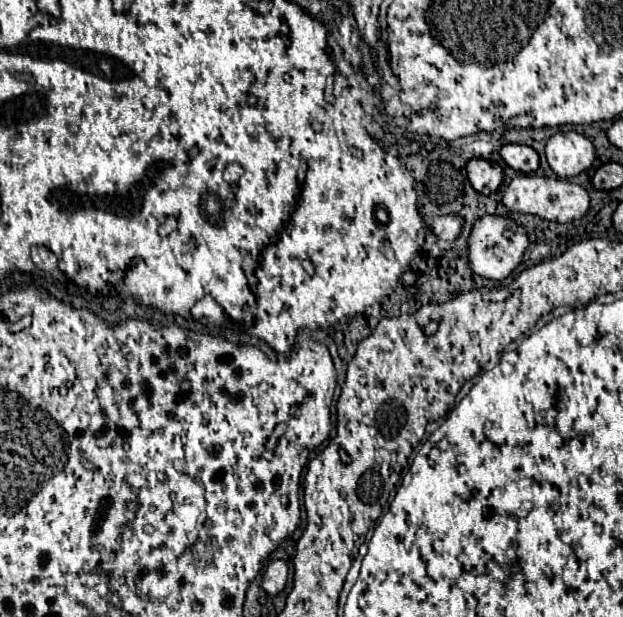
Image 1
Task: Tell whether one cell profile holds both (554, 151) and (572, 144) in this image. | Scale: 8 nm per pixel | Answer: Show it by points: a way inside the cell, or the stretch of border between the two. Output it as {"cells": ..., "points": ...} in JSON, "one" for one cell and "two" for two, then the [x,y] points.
{"cells":"one","points":[[563,151]]}

